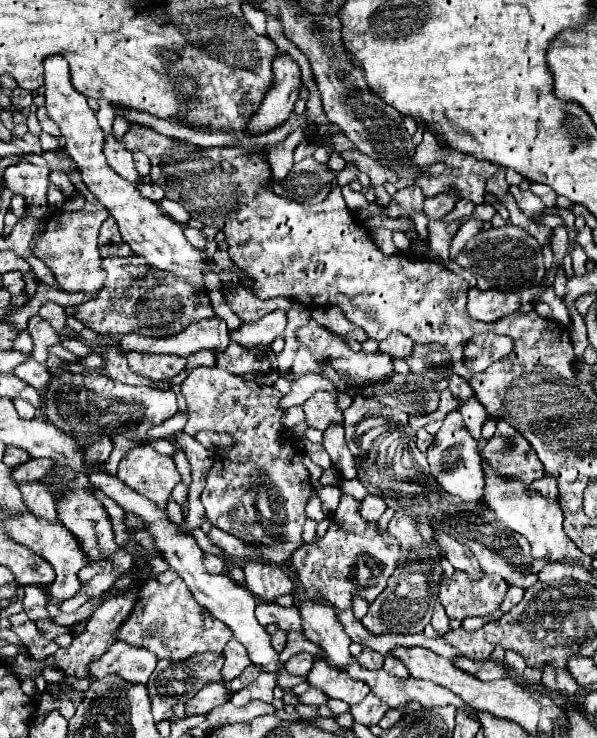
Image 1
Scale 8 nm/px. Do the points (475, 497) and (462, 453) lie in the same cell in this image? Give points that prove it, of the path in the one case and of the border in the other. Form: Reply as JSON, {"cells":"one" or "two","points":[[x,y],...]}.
{"cells":"one","points":[[470,491],[475,478]]}

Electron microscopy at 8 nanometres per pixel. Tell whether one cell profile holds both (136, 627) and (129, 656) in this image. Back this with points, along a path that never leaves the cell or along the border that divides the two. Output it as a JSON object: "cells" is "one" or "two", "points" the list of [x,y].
{"cells":"two","points":[[118,640],[126,641],[133,647],[148,649],[152,654],[156,655],[158,660]]}

